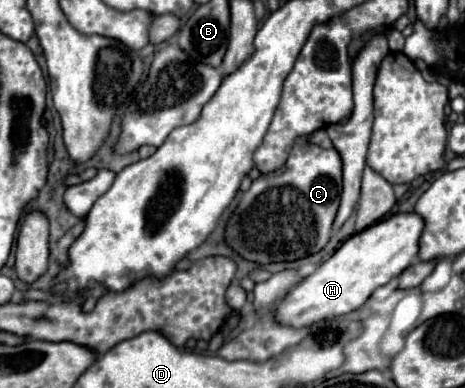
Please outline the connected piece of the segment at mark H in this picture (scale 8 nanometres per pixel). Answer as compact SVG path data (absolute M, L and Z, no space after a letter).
M395 213L387 219L381 219L377 221L375 225L363 229L361 233L355 233L353 237L349 237L337 251L331 259L327 259L323 265L317 267L317 271L309 277L305 277L277 307L277 321L283 323L283 325L291 325L291 327L307 327L307 325L313 325L315 321L321 321L321 319L331 319L331 317L337 317L337 315L345 315L345 313L351 313L355 311L357 307L361 307L369 297L371 293L389 283L393 277L399 277L419 255L419 239L421 239L421 233L423 233L423 227L425 227L425 221L421 215L417 213Z

